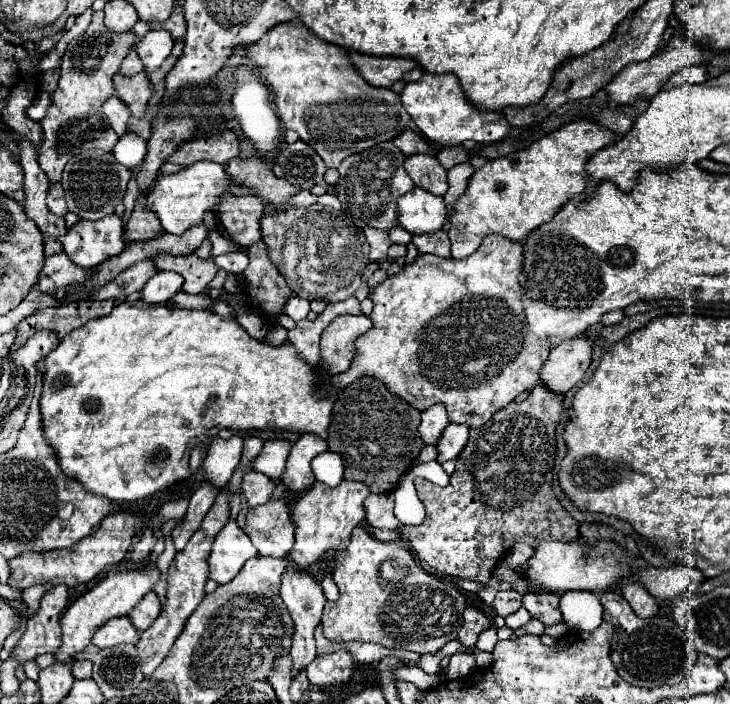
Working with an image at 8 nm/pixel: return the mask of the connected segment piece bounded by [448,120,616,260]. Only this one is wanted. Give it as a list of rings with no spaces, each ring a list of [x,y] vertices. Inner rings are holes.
[[[574,120],[564,124],[556,132],[542,136],[540,140],[536,140],[532,146],[524,150],[512,152],[506,158],[486,162],[480,170],[472,174],[466,192],[456,202],[456,212],[452,214],[452,220],[450,220],[452,228],[448,232],[452,242],[452,258],[456,260],[468,258],[472,252],[478,250],[478,246],[488,234],[496,232],[510,240],[524,240],[534,228],[550,222],[566,202],[578,198],[584,192],[584,186],[588,184],[586,182],[588,176],[584,172],[586,162],[612,142],[616,142],[614,136],[610,136],[610,132],[602,132],[598,124],[590,124],[588,120]]]

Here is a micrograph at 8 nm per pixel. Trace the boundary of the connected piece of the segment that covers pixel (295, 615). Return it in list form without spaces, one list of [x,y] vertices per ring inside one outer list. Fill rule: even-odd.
[[[294,568],[284,574],[282,588],[280,588],[280,596],[282,596],[284,604],[288,606],[288,610],[292,614],[292,620],[294,620],[294,626],[296,626],[296,630],[294,630],[294,644],[292,644],[290,656],[292,656],[292,662],[294,662],[292,674],[298,676],[306,668],[306,664],[310,664],[316,658],[314,628],[320,624],[326,598],[324,598],[324,592],[322,592],[320,582],[310,572],[296,572]]]

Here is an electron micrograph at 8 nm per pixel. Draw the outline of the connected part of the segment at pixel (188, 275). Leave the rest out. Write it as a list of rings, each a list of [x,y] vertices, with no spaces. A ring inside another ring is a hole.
[[[194,252],[190,256],[172,256],[172,254],[156,254],[154,256],[158,270],[172,270],[184,276],[182,290],[188,294],[200,294],[204,286],[218,274],[218,266],[212,258],[198,258]]]

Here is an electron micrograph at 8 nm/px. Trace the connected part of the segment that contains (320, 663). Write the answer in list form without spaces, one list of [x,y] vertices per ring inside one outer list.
[[[340,650],[336,654],[326,654],[316,658],[308,668],[306,676],[310,686],[318,688],[330,688],[334,684],[346,684],[352,676],[352,656],[346,650]]]

